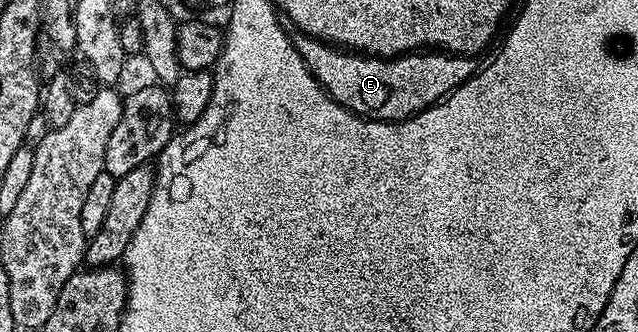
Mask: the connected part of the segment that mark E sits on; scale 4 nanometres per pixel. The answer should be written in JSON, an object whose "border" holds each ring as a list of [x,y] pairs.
{"border":[[[288,20],[282,21],[281,27],[283,32],[289,35],[295,52],[299,52],[299,56],[303,56],[303,64],[307,64],[311,76],[315,76],[317,83],[339,105],[347,107],[352,114],[359,114],[366,120],[402,122],[405,118],[411,118],[420,110],[426,110],[428,106],[440,102],[454,88],[462,86],[468,78],[473,77],[479,69],[478,63],[473,63],[476,61],[471,60],[468,54],[451,54],[432,48],[424,48],[399,54],[396,57],[378,57],[375,54],[365,54],[327,44],[323,40],[313,38],[310,34],[303,33],[294,22]]]}

